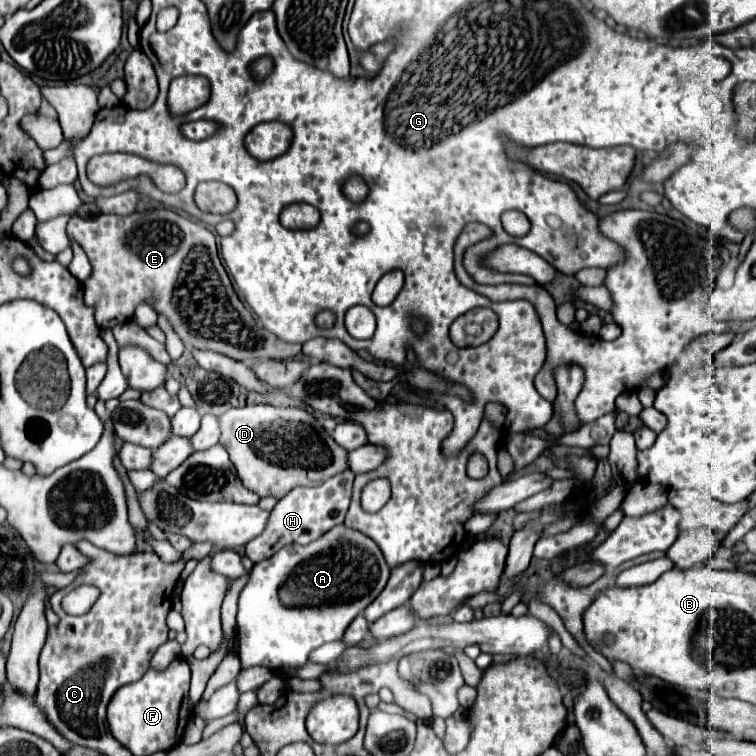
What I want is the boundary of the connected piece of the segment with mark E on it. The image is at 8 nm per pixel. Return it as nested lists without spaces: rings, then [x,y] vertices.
[[[153,208],[129,216],[99,214],[95,220],[73,216],[67,224],[67,234],[83,248],[91,262],[91,276],[83,282],[83,302],[95,308],[99,328],[111,328],[131,320],[135,308],[145,302],[169,320],[189,350],[213,350],[239,362],[263,358],[285,360],[301,352],[301,344],[279,340],[257,318],[253,328],[253,314],[235,294],[229,276],[227,284],[223,282],[207,246],[203,246],[215,244],[215,236],[201,222],[197,226],[197,222],[169,208]]]

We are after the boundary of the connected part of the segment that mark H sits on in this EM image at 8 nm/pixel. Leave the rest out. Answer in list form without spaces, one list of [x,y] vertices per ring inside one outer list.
[[[343,472],[337,474],[329,480],[325,480],[319,486],[309,486],[309,488],[295,488],[291,490],[285,498],[281,498],[275,508],[271,510],[271,516],[267,518],[267,528],[249,540],[245,544],[245,556],[251,558],[255,564],[261,560],[271,558],[277,550],[281,550],[287,544],[309,544],[323,536],[327,530],[331,530],[337,524],[343,524],[345,512],[351,502],[351,486],[353,486],[355,474]]]

